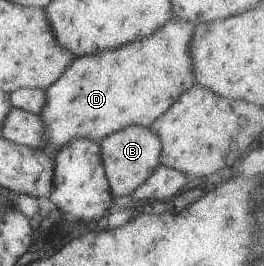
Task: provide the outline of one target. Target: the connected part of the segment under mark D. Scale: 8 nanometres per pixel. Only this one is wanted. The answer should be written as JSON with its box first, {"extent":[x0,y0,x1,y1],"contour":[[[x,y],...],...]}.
{"extent":[40,17,193,157],"contour":[[[171,17],[161,29],[153,30],[151,35],[137,38],[135,41],[123,45],[98,51],[94,54],[85,54],[75,58],[65,71],[45,89],[46,102],[41,110],[40,118],[44,123],[44,145],[41,147],[51,157],[56,151],[73,138],[93,138],[101,140],[114,131],[133,124],[149,127],[155,117],[159,117],[169,105],[193,85],[193,75],[189,71],[191,59],[187,53],[189,39],[193,35],[193,25]]]}

